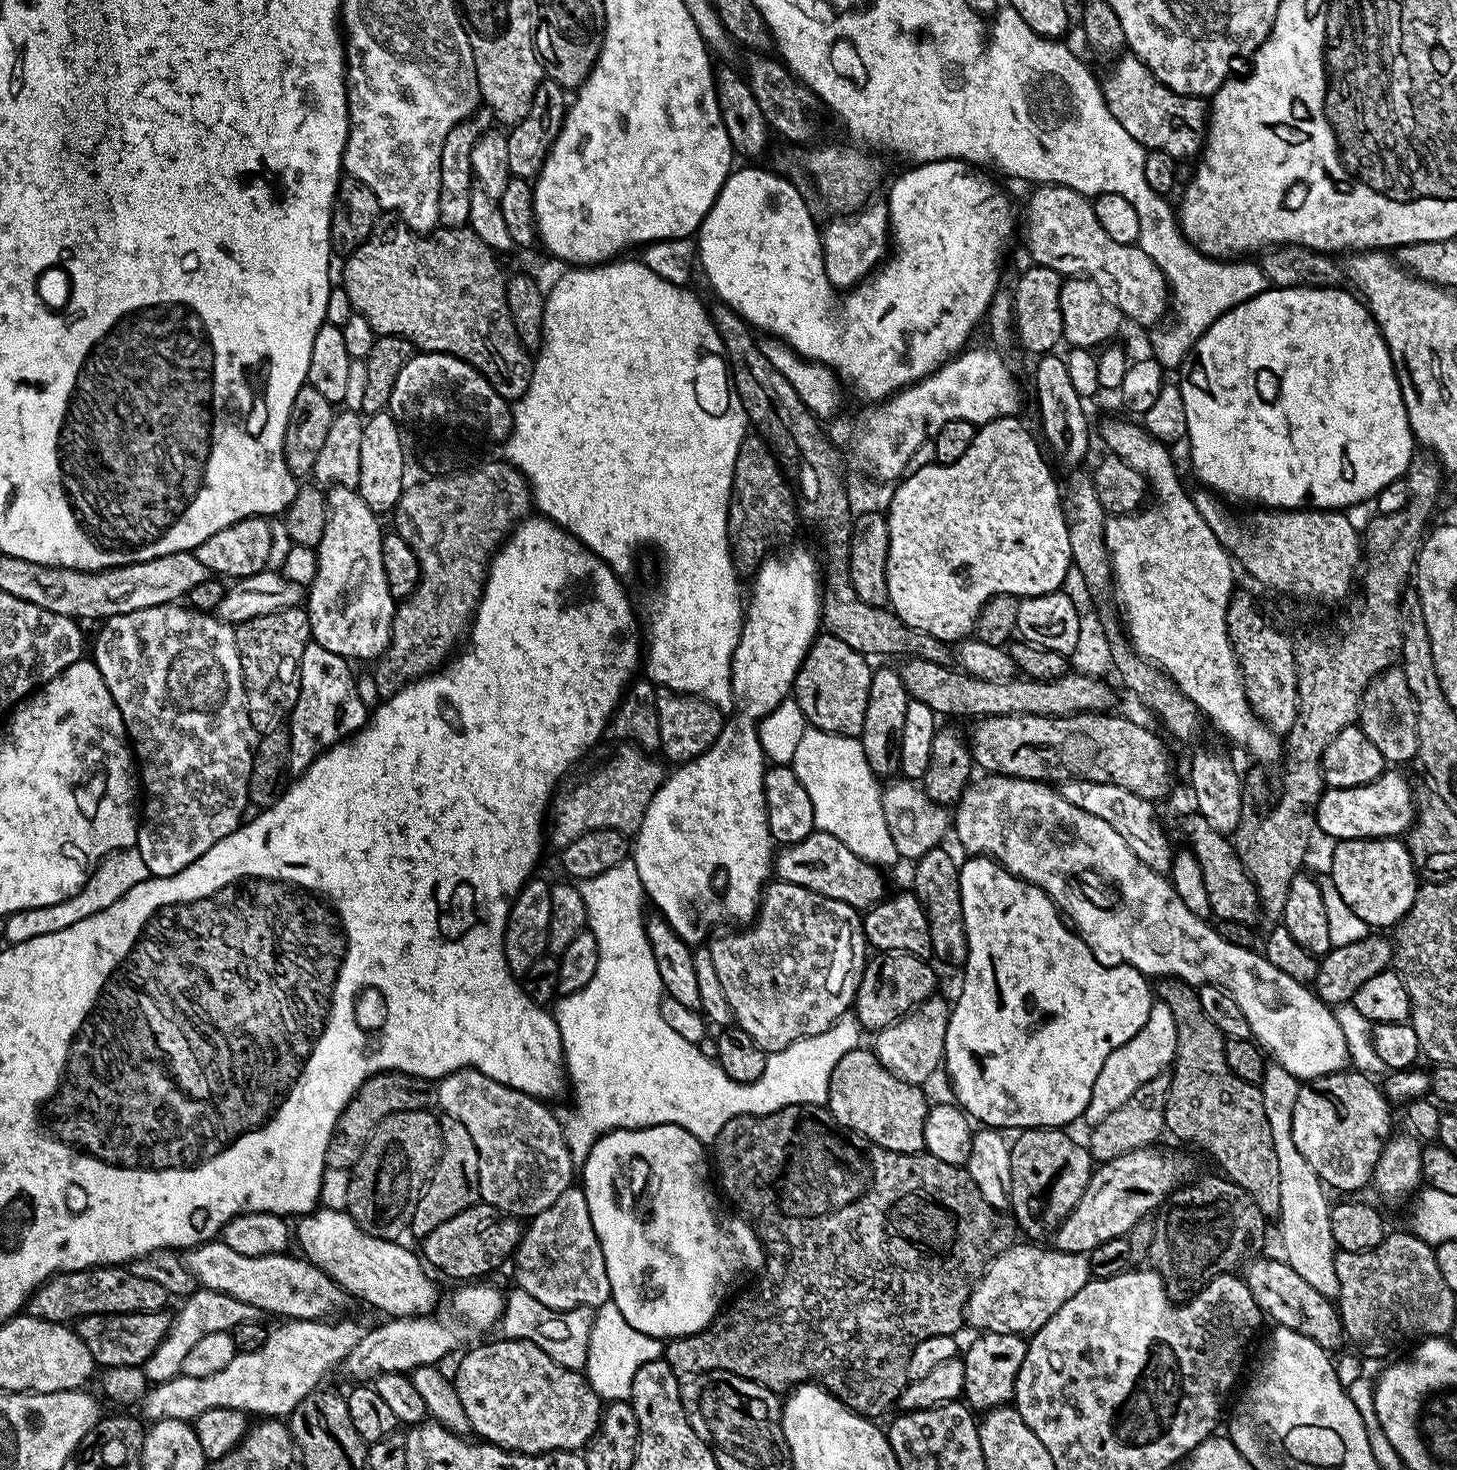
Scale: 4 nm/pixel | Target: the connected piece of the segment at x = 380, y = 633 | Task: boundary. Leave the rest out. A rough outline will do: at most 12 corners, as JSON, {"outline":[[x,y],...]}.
{"outline":[[327,489],[306,588],[311,639],[349,662],[392,640],[382,527]]}

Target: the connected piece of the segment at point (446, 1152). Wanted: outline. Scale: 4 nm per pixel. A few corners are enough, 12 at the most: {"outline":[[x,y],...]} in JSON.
{"outline":[[441,1115],[440,1157],[414,1206],[411,1235],[481,1203],[478,1149]]}

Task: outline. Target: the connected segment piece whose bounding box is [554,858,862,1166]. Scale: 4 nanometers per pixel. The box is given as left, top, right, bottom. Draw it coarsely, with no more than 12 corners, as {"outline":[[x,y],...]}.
{"outline":[[635,859],[579,881],[598,970],[554,1004],[573,1165],[827,1105],[855,1011],[734,1082],[662,1018]]}

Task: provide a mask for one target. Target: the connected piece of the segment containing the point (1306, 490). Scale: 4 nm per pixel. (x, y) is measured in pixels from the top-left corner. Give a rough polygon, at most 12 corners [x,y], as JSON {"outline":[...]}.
{"outline":[[1274,288],[1178,385],[1199,483],[1348,510],[1414,449],[1384,335]]}

